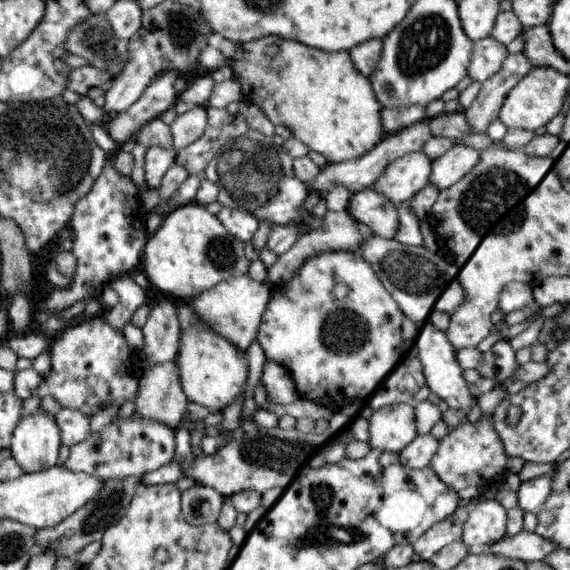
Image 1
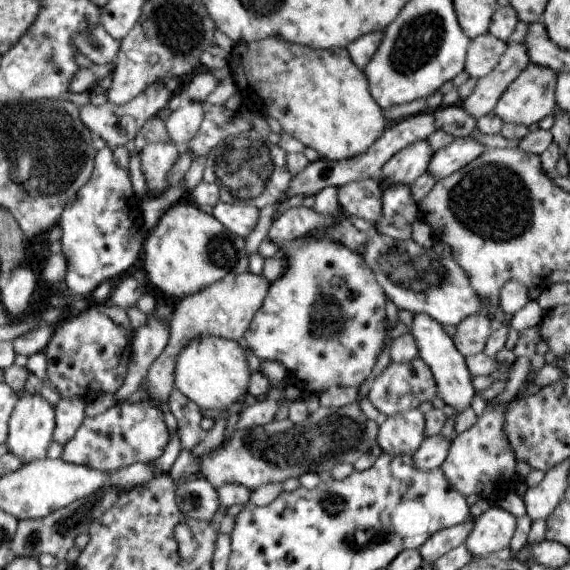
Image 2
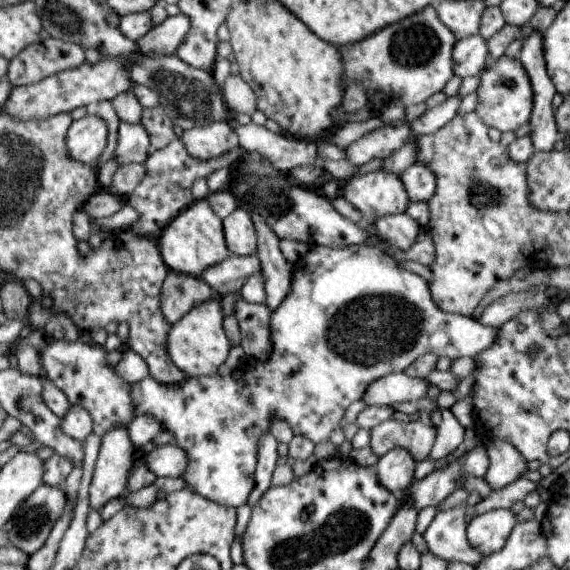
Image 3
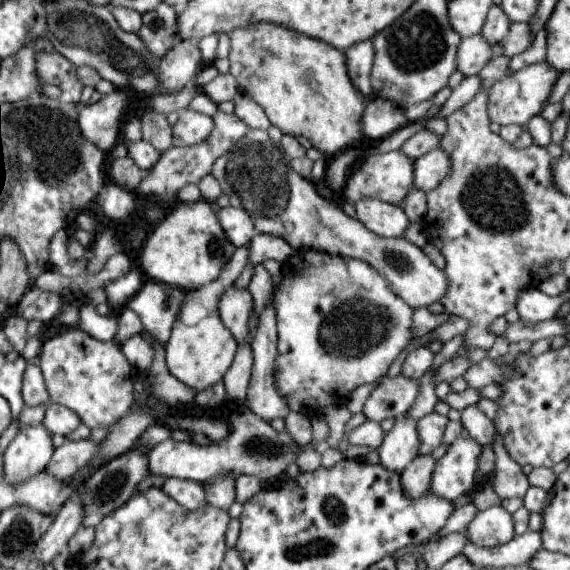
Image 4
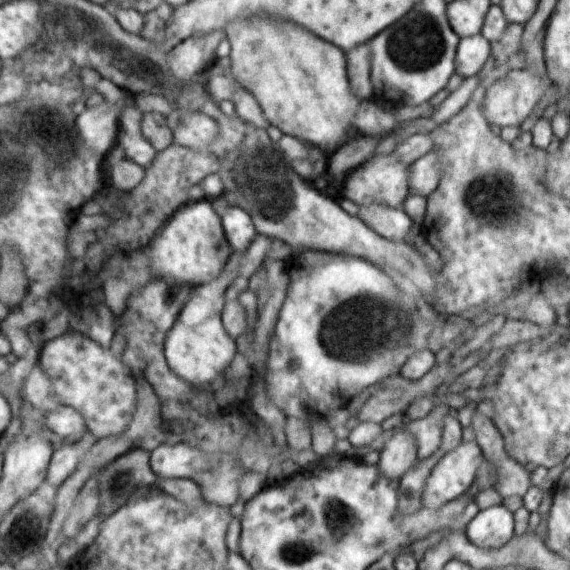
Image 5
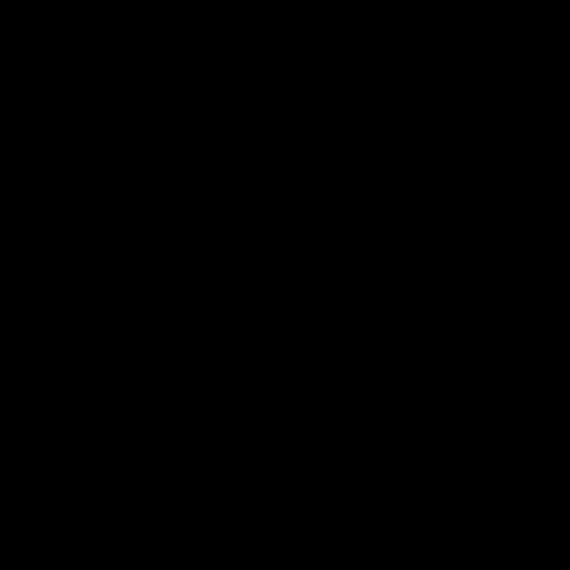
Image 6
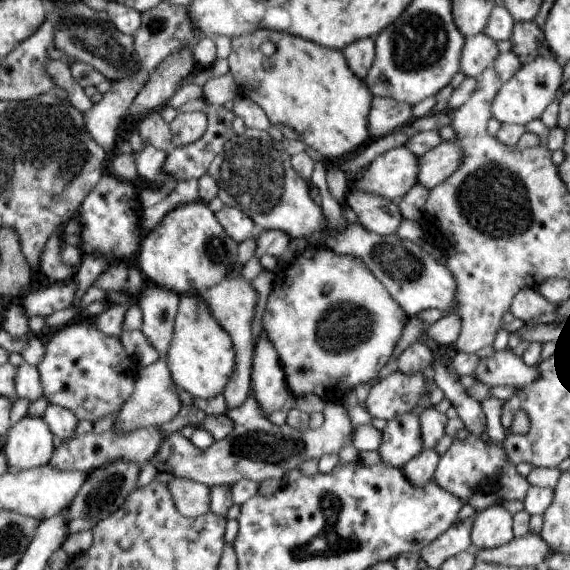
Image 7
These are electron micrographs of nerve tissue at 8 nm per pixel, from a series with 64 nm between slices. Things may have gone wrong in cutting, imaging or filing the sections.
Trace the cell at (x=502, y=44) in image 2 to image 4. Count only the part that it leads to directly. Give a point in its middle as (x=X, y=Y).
(x=474, y=53)

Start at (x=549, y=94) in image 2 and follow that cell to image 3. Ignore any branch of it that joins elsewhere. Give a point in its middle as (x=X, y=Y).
(x=505, y=95)

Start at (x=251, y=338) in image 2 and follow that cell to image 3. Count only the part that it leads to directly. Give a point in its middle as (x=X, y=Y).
(x=352, y=316)

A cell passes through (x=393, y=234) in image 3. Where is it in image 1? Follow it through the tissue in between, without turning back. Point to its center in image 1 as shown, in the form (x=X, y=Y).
(x=368, y=206)

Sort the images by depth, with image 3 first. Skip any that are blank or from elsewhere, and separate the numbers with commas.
3, 5, 4, 7, 1, 2

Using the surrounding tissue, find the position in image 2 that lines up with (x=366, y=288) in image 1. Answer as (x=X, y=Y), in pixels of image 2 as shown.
(x=358, y=281)

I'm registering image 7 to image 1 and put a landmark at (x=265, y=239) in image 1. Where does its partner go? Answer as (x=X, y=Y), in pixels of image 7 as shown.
(x=262, y=236)

